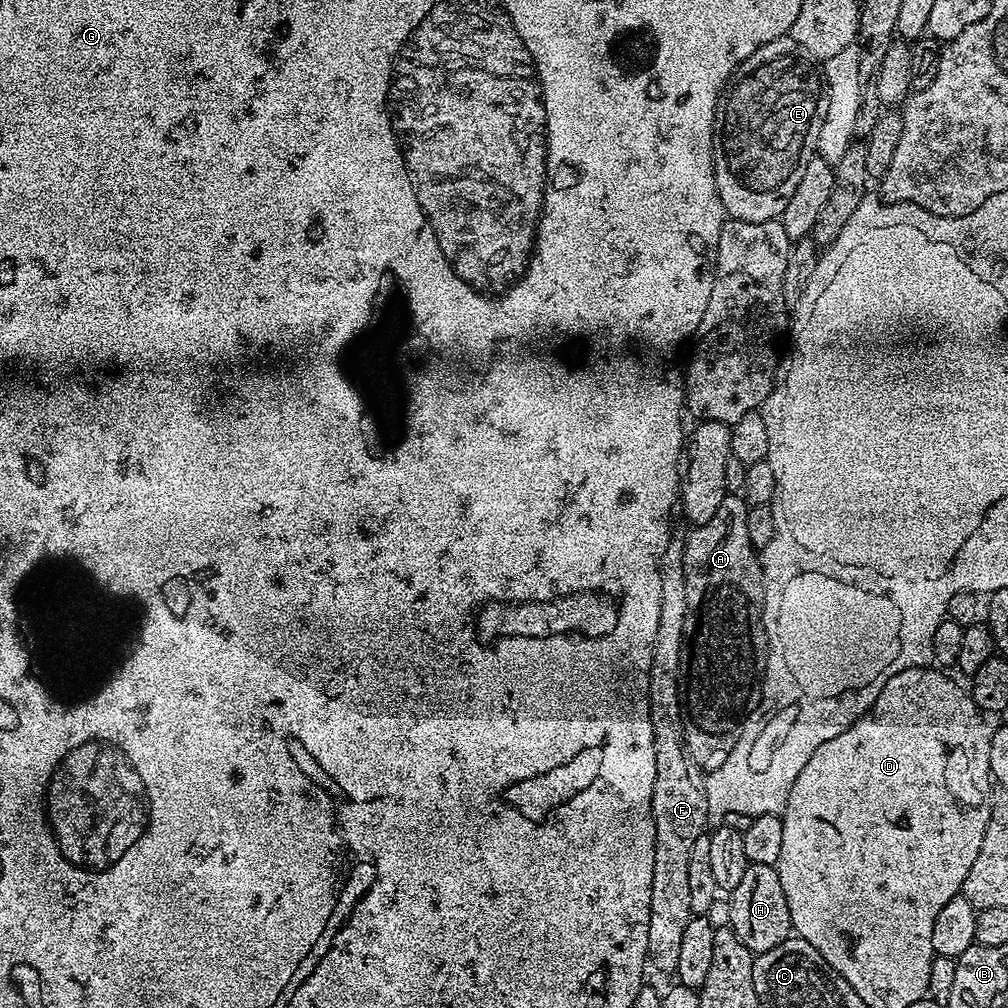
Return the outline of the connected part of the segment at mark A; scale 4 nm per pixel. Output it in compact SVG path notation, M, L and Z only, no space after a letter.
M726 494L722 498L722 506L710 518L710 522L697 524L691 529L688 541L682 544L684 549L684 573L686 574L686 626L684 627L684 645L680 655L680 683L682 685L682 727L684 730L684 747L688 749L688 758L697 769L704 768L705 773L710 773L734 750L734 742L740 737L740 725L747 719L747 716L760 703L760 688L754 686L753 680L763 673L766 658L768 657L768 639L764 629L764 575L760 569L758 549L751 544L749 531L747 530L747 514L749 505L743 495Z

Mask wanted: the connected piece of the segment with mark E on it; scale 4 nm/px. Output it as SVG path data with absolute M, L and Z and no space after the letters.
M789 35L778 38L774 42L766 42L758 50L754 50L754 54L750 54L750 58L746 58L738 65L721 95L720 103L716 105L716 121L712 135L712 165L716 175L718 198L722 198L722 206L731 219L742 222L766 222L767 220L775 220L784 213L786 202L790 202L790 198L794 195L794 190L802 178L802 173L806 170L806 162L810 162L812 157L817 155L816 143L822 127L824 107L825 82L822 79L821 69L811 54L803 49L798 42L792 40Z

